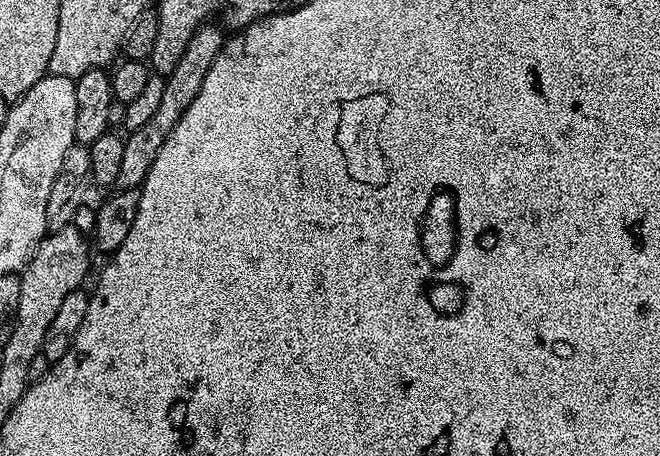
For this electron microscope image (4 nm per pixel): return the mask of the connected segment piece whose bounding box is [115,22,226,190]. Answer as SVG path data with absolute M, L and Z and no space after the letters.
M205 22L200 25L200 29L190 38L186 50L182 50L182 58L178 58L178 66L164 76L164 89L162 90L162 103L158 105L156 113L143 126L138 126L138 130L128 132L124 136L122 146L122 170L118 174L115 182L117 189L126 188L139 189L143 184L150 166L154 166L154 158L158 158L158 150L162 150L162 142L178 126L182 114L198 98L198 90L202 90L202 78L206 78L206 70L218 58L226 39L226 32L220 28L215 28L215 23Z

